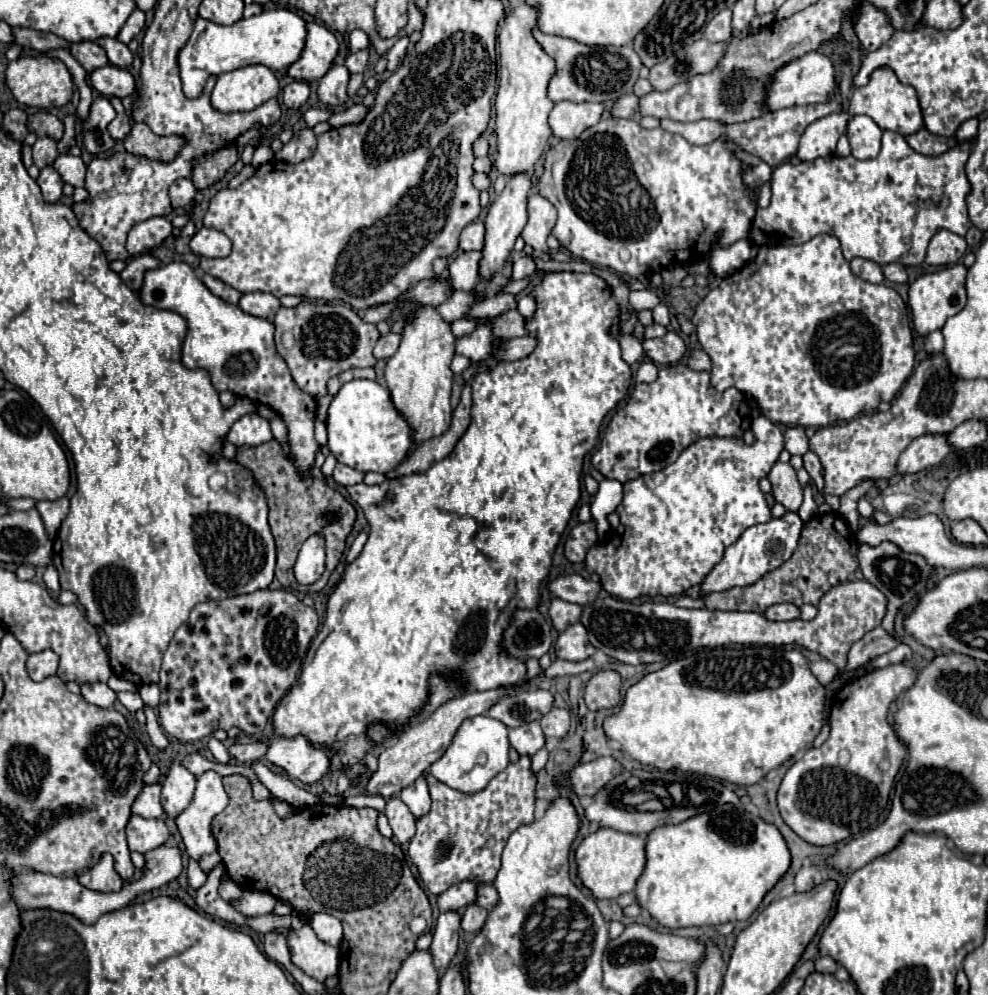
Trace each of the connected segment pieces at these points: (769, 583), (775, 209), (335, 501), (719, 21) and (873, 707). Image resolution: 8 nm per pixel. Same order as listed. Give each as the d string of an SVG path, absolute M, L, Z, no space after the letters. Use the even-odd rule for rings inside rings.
M826 512L818 514L812 520L806 522L798 548L792 554L790 560L786 560L782 566L776 570L766 572L760 580L756 580L750 586L742 588L730 588L726 592L712 592L712 594L702 594L700 584L690 586L684 594L690 598L700 598L704 600L708 610L740 610L740 612L764 612L766 608L782 602L792 602L796 606L802 604L818 604L818 600L840 580L846 582L858 568L858 558L854 550L852 538L842 538L838 534L854 534L846 520L838 512Z
M886 130L882 136L882 150L872 160L856 160L854 156L826 156L812 162L800 162L796 166L784 162L772 174L770 206L756 210L750 228L750 242L754 246L804 244L816 234L832 234L838 236L846 260L860 256L874 260L880 266L892 262L904 266L922 264L928 242L940 228L946 228L958 236L964 236L970 228L966 210L966 194L970 192L970 182L964 174L964 164L970 156L970 150L972 142L964 140L938 156L924 156L912 150L902 134Z
M270 440L266 444L254 446L254 448L240 448L236 452L234 460L254 474L256 484L266 494L266 502L270 508L268 520L270 520L272 536L276 540L276 578L278 578L278 582L284 588L298 590L304 594L322 590L328 582L328 576L332 574L332 570L336 568L336 564L344 552L346 536L350 534L354 518L356 518L354 506L338 490L328 486L326 480L314 480L312 476L302 478L298 474L298 470L294 468L294 464L290 462L290 458L282 452L282 446L276 440ZM316 532L322 532L326 538L326 570L318 582L304 586L304 584L298 584L298 580L294 578L292 566L296 562L302 542L310 534L316 534Z
M728 8L722 10L722 12L718 12L718 16L714 16L706 24L706 28L704 28L706 40L710 40L710 42L724 42L724 40L728 40L730 32L732 32L730 20L732 20L732 12Z
M890 664L886 668L878 668L860 678L854 678L850 680L850 684L846 682L836 694L834 706L830 708L828 740L820 748L806 750L806 754L796 760L784 774L778 790L780 816L798 836L802 836L802 840L816 846L828 846L852 836L860 836L862 832L868 832L870 826L878 824L878 816L888 804L888 794L894 784L894 776L900 770L902 760L906 758L906 748L898 740L888 720L888 708L900 692L908 690L914 684L914 680L916 670L904 664Z

